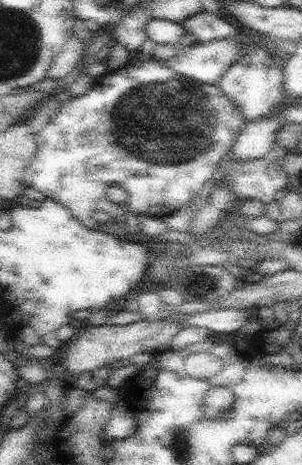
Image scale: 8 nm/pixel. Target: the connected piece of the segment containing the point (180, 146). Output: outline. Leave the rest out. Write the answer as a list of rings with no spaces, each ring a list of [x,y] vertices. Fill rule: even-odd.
[[[151,59],[150,61],[129,62],[127,66],[111,73],[110,77],[107,71],[102,70],[99,71],[99,76],[101,77],[95,81],[95,91],[91,89],[91,93],[85,93],[79,99],[73,99],[73,101],[65,103],[63,109],[55,113],[57,115],[51,119],[51,123],[47,123],[47,129],[37,133],[37,143],[39,145],[33,161],[25,169],[24,186],[35,188],[43,192],[47,198],[59,201],[59,203],[67,206],[72,211],[72,215],[80,219],[87,227],[91,229],[100,228],[103,229],[103,232],[109,231],[109,227],[113,227],[113,223],[111,225],[106,225],[106,223],[97,224],[95,218],[97,211],[107,212],[111,221],[111,217],[115,217],[115,219],[123,217],[123,219],[126,219],[124,213],[129,210],[138,216],[147,215],[162,218],[173,214],[180,208],[189,206],[191,201],[197,202],[212,181],[213,174],[217,172],[221,160],[231,151],[232,145],[238,138],[238,133],[246,126],[246,119],[243,117],[241,109],[233,103],[233,99],[229,99],[225,93],[222,93],[217,84],[207,85],[207,83],[199,83],[199,81],[183,77],[177,71],[173,71],[171,67],[167,67],[163,60],[153,61]],[[107,187],[117,187],[117,189],[111,189],[111,191],[124,192],[124,198],[120,199],[115,193],[113,193],[115,197],[107,197]]]

